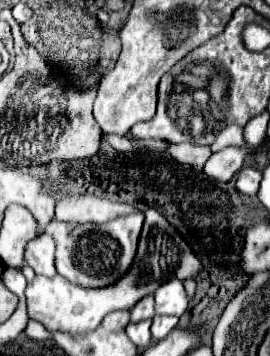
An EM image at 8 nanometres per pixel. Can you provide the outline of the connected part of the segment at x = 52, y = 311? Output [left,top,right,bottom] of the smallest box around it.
[27,209,201,333]

